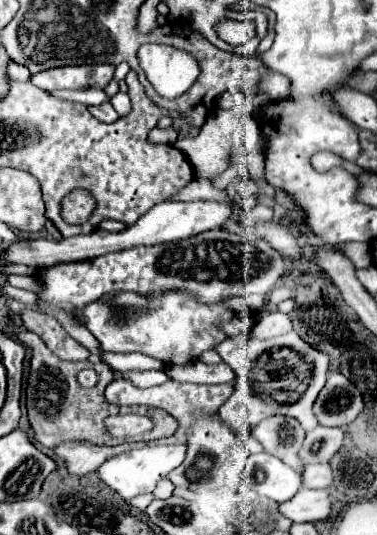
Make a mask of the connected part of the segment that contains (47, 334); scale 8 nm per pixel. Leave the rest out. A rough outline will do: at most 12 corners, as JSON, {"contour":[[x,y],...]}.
{"contour":[[23,309],[21,321],[61,359],[83,361],[89,351],[55,317]]}

